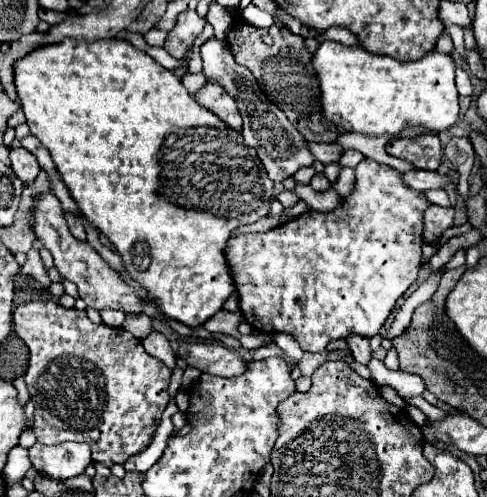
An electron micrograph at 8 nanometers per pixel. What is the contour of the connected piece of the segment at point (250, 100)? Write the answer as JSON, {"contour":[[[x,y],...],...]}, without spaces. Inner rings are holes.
{"contour":[[[212,38],[206,44],[202,44],[200,56],[204,62],[206,78],[222,84],[224,90],[238,102],[238,108],[240,108],[240,114],[244,120],[244,126],[242,126],[244,142],[248,146],[256,148],[258,158],[262,160],[270,180],[282,182],[282,180],[294,176],[300,168],[312,166],[316,162],[316,158],[310,154],[308,144],[302,138],[302,134],[288,122],[288,118],[282,114],[282,110],[266,98],[266,94],[258,86],[258,82],[254,80],[254,76],[244,66],[236,64],[236,60],[232,58],[232,52],[228,50],[228,44],[224,40]]]}

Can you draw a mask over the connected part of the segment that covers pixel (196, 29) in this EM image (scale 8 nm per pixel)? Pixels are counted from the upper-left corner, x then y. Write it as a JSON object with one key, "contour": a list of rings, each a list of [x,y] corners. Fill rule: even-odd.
{"contour":[[[186,10],[178,16],[176,26],[168,32],[168,40],[166,40],[166,52],[174,58],[182,58],[186,54],[186,50],[192,46],[194,38],[202,32],[202,28],[206,26],[206,18],[200,16],[196,10]]]}

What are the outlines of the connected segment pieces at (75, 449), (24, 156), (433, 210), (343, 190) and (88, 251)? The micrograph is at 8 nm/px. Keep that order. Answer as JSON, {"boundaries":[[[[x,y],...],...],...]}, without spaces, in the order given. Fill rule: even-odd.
{"boundaries":[[[[36,442],[30,448],[30,460],[40,474],[52,476],[56,480],[74,478],[82,474],[88,464],[92,464],[90,446],[80,442],[62,442],[56,446]]],[[[10,148],[10,160],[12,160],[12,170],[14,170],[14,174],[16,174],[26,186],[30,186],[30,184],[36,180],[38,172],[40,172],[40,166],[38,166],[34,154],[30,154],[30,152],[24,150],[24,148]]],[[[428,206],[424,210],[424,238],[432,242],[440,232],[452,226],[454,210],[442,206]]],[[[342,168],[340,178],[338,178],[338,182],[334,184],[334,190],[336,190],[342,198],[346,198],[346,196],[352,194],[352,190],[354,190],[354,182],[356,182],[354,170],[352,170],[352,168]]],[[[48,192],[48,194],[34,198],[34,202],[36,202],[34,232],[36,232],[38,240],[44,244],[44,248],[48,248],[52,252],[54,266],[58,268],[58,272],[66,280],[70,280],[78,286],[80,298],[86,302],[86,306],[92,306],[96,310],[114,308],[114,310],[122,310],[126,316],[142,314],[144,312],[142,296],[132,286],[128,286],[120,278],[120,274],[116,270],[112,270],[88,242],[80,242],[70,234],[66,220],[64,220],[64,214],[62,214],[62,208],[60,208],[60,202],[56,200],[56,196],[52,192]]]]}

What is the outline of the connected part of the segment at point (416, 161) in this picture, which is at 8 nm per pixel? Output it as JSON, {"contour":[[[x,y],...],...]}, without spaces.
{"contour":[[[434,134],[404,138],[404,140],[390,140],[386,150],[390,156],[402,158],[420,170],[438,170],[440,158],[442,158],[440,140]]]}

